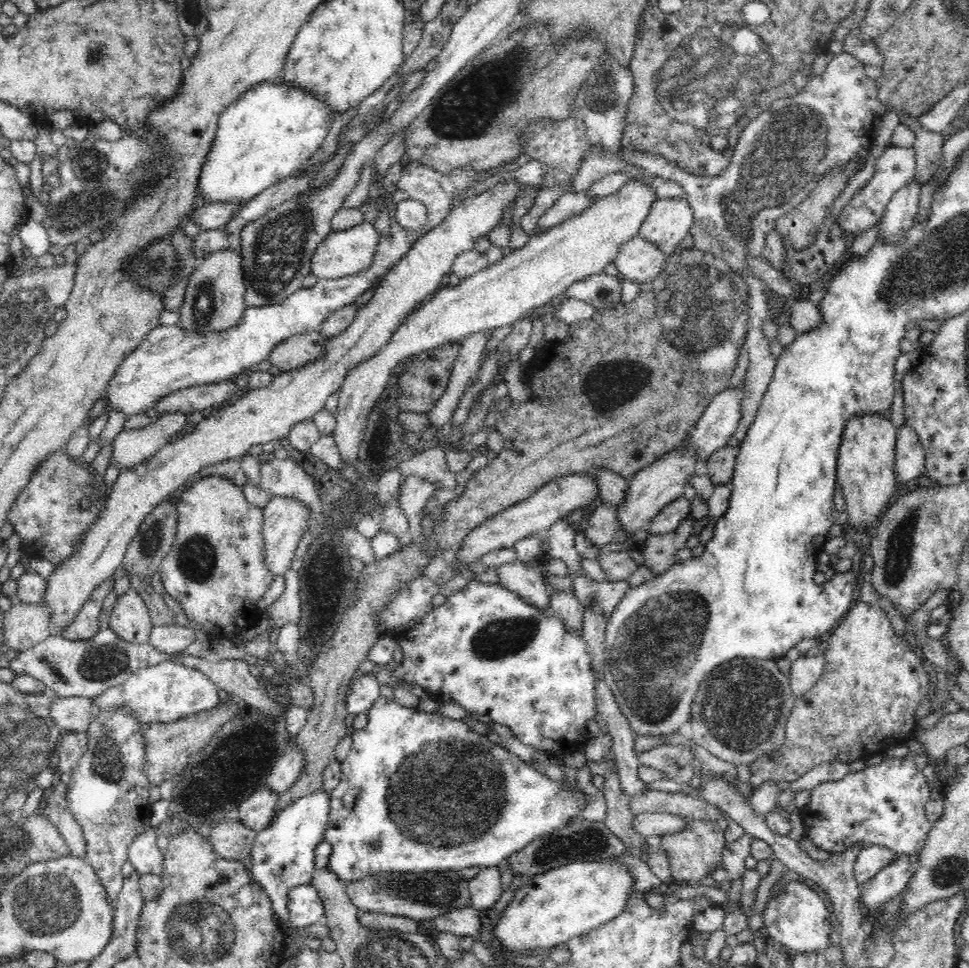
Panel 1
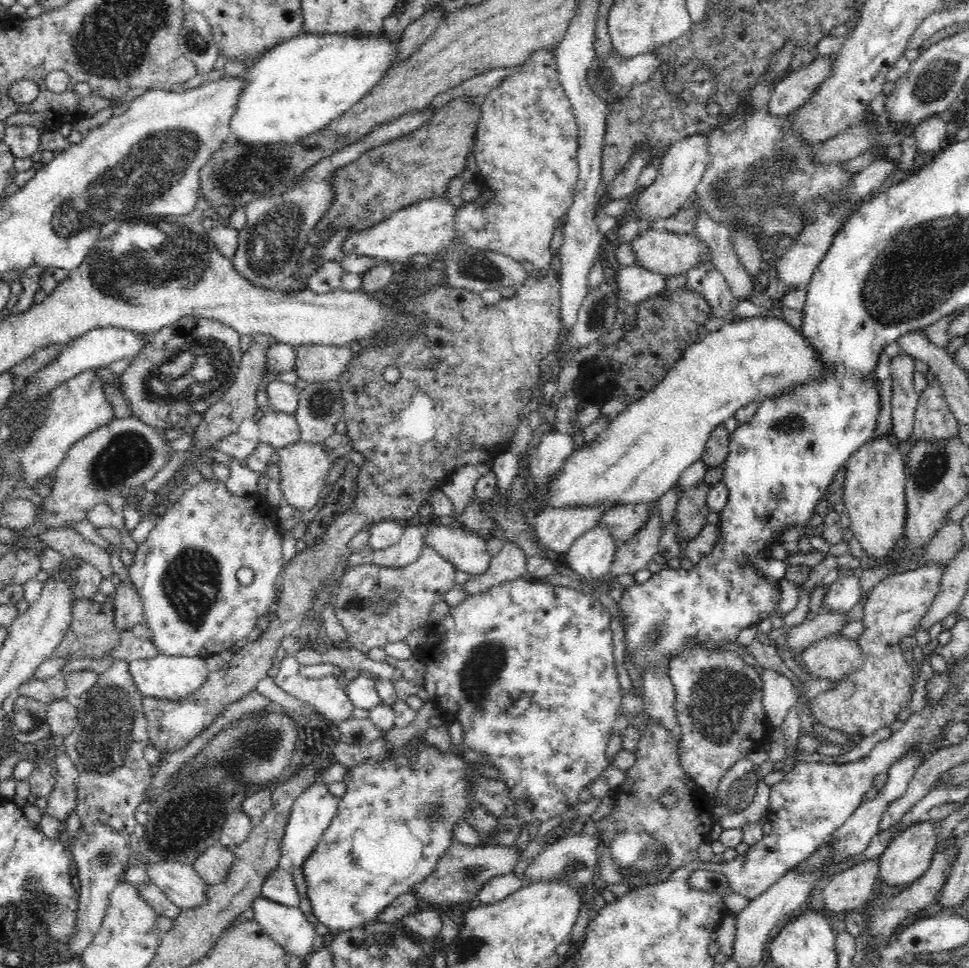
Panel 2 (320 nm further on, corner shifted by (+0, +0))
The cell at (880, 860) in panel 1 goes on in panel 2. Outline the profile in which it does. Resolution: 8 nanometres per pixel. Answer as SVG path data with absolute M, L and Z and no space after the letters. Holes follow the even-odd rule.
M872 860L835 874L822 887L823 900L820 905L842 915L862 909L872 896L879 870L879 861Z

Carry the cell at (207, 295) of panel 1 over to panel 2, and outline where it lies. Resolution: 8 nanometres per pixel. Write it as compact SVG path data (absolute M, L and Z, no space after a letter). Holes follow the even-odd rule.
M184 316L152 335L144 350L130 360L124 374L120 375L120 389L117 393L122 393L127 400L132 417L159 430L183 429L194 414L205 413L234 385L243 356L239 344L240 333L231 326L211 318Z

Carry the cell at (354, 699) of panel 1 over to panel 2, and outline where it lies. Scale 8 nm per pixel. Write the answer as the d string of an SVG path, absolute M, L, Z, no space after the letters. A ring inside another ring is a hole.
M285 656L282 662L280 662L276 677L273 678L274 682L282 690L285 690L292 696L312 704L318 714L322 715L326 721L330 721L333 725L338 726L338 724L344 723L346 720L353 717L352 713L355 707L353 706L353 702L345 693L345 688L351 680L354 680L363 674L362 670L348 669L340 675L340 678L337 678L337 676L334 675L324 676L321 678L308 678L304 675L300 675L298 666L297 660L294 657Z

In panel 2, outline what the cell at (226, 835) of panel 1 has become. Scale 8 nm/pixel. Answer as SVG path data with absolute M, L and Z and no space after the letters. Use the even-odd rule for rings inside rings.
M217 843L210 846L204 855L200 856L195 862L193 867L196 872L210 884L222 884L234 861L234 852L232 848L226 848Z

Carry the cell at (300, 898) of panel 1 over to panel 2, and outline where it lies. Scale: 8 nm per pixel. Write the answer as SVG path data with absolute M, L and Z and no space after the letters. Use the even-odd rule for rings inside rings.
M276 867L261 886L261 896L286 906L298 907L299 898L290 870Z

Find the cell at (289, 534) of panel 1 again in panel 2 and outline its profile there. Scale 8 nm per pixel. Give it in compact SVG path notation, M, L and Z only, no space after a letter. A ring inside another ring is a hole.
M302 440L277 449L277 454L280 456L278 483L283 493L284 504L291 504L304 513L308 512L319 498L323 497L322 489L334 458L330 456L330 451L323 443L309 443Z

